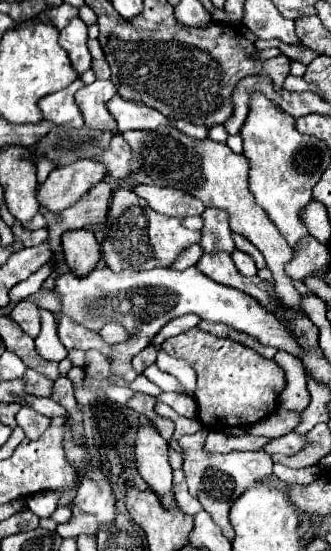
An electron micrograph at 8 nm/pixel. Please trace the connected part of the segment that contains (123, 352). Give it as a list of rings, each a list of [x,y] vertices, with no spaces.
[[[96,268],[94,272],[90,272],[90,276],[84,278],[68,272],[56,280],[56,290],[62,294],[62,312],[68,314],[74,322],[98,332],[108,320],[114,320],[132,332],[130,340],[114,346],[110,358],[112,370],[128,384],[136,378],[130,360],[150,344],[150,340],[166,322],[190,312],[204,322],[226,324],[238,332],[244,332],[256,338],[262,346],[272,346],[276,350],[286,350],[288,354],[298,356],[298,348],[294,348],[290,332],[286,332],[286,328],[282,328],[282,324],[278,324],[278,320],[274,320],[270,312],[262,312],[262,308],[258,308],[258,304],[254,304],[250,296],[238,292],[236,288],[210,280],[196,268],[186,268],[184,272],[172,268],[154,268],[146,272],[122,270],[118,274],[110,272],[110,268]]]

